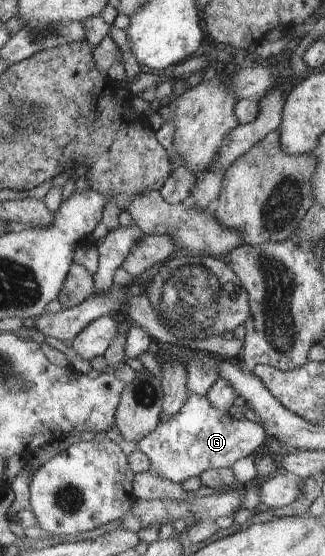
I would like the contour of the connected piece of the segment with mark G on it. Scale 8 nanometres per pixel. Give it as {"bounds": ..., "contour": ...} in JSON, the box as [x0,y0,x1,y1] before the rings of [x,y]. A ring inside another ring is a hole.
{"bounds":[136,394,267,483],"contour":[[[191,394],[179,413],[161,421],[161,424],[144,439],[141,439],[136,446],[148,456],[151,462],[149,471],[174,483],[182,483],[187,478],[200,476],[201,473],[205,473],[209,469],[231,467],[237,460],[249,456],[249,452],[253,452],[267,438],[261,425],[261,423],[249,419],[233,420],[229,416],[229,412],[224,413],[217,410],[206,396]]]}

